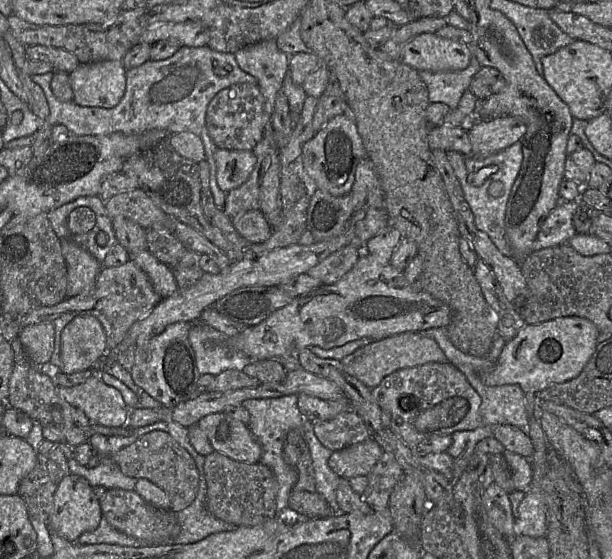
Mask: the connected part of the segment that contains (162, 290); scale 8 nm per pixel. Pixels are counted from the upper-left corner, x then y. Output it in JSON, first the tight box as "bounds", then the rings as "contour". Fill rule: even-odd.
{"bounds":[129,250,178,299],"contour":[[[147,250],[130,252],[129,260],[132,260],[147,274],[154,290],[162,299],[171,296],[178,289],[171,268],[159,262]]]}

